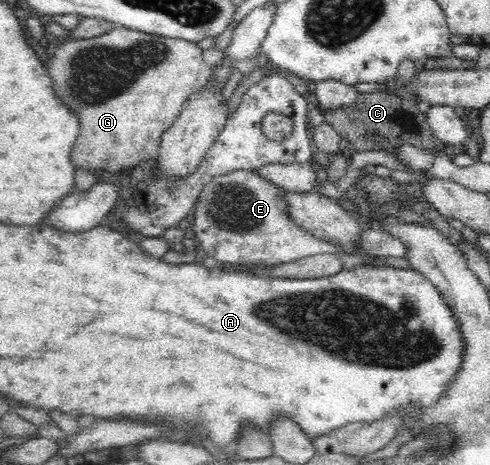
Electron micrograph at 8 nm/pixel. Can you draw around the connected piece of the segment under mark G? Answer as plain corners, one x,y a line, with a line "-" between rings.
116,25
111,32
103,34
103,36
97,36
97,38
89,39
77,39
69,40
63,44
59,44
56,51
51,55
51,60
47,64
47,70
55,82
55,88
57,88
57,94
59,98
65,102
65,106
73,108
73,112
77,112
79,116
79,138
73,146
73,156
71,156
71,163
75,165
75,170
78,168
89,169
94,171
101,169
107,172
119,172
121,170
134,168
142,160
155,159
158,153
158,148
161,144
163,133
173,122
175,122
179,112
183,110
183,104
185,100
193,94
193,90
199,86
200,79
203,78
201,70
205,66
203,61
203,49
201,49
195,41
191,42
183,39
167,38
161,35
147,34
145,32
133,31
124,27

